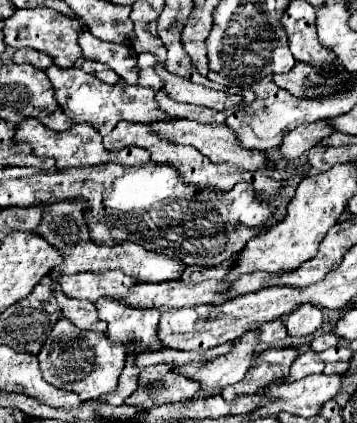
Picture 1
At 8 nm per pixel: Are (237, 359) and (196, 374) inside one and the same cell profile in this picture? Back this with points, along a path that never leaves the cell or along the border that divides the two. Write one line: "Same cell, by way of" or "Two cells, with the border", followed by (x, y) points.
Same cell, by way of (217, 373)

